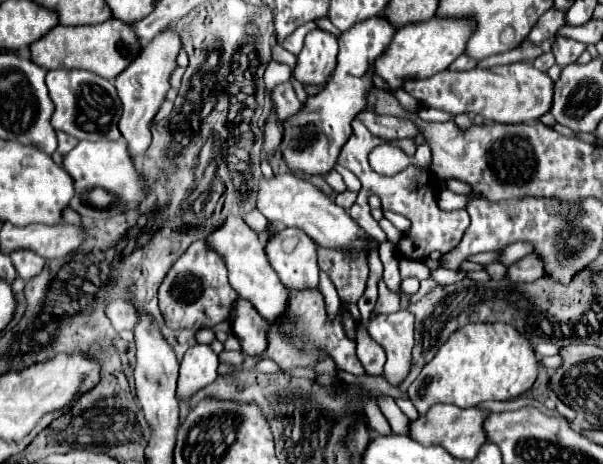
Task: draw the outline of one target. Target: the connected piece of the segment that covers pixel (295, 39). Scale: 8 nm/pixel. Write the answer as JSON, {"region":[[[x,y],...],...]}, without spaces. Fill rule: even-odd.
{"region":[[[307,22],[307,24],[299,26],[293,34],[287,36],[287,40],[283,40],[283,48],[289,50],[289,52],[293,52],[293,54],[299,54],[301,48],[303,48],[303,38],[305,38],[305,34],[316,27],[317,25],[314,22]]]}

